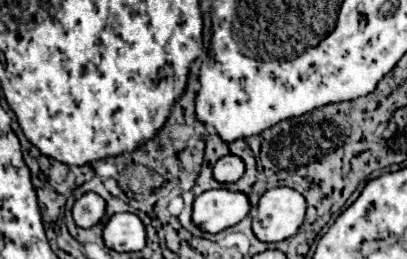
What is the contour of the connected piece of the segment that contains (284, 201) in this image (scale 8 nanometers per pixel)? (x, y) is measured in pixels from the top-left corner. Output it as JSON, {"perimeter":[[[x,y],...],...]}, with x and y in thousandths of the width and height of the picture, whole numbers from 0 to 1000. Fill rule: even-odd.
{"perimeter":[[[678,722],[654,737],[619,822],[619,892],[644,938],[683,938],[717,915],[742,869],[752,768],[713,730]]]}

